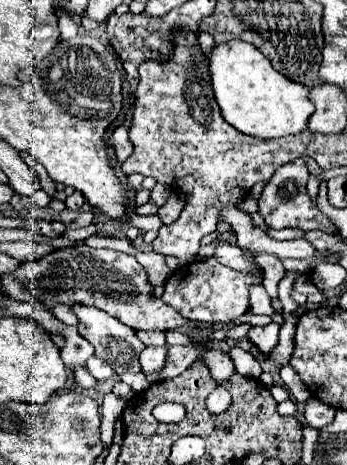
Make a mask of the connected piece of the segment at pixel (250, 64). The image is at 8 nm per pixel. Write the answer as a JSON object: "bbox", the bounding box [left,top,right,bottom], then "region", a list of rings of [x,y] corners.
{"bbox":[205,40,315,138],"region":[[[241,40],[217,44],[205,56],[205,64],[223,118],[239,132],[255,138],[279,138],[305,130],[311,110],[315,110],[309,100],[309,88],[279,74],[253,44]]]}

